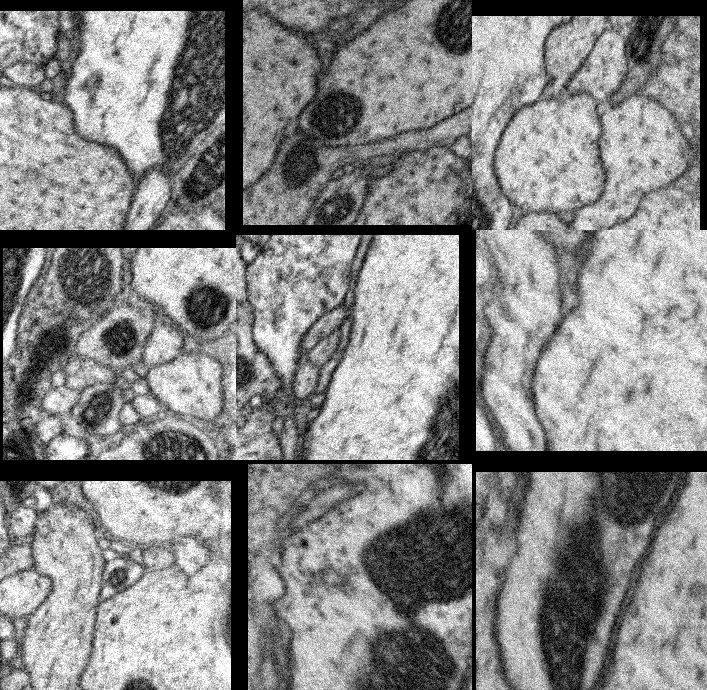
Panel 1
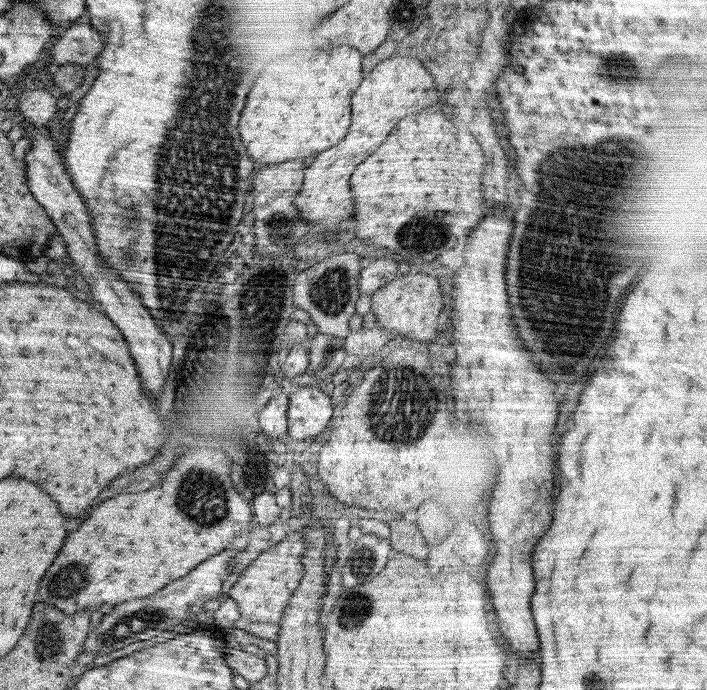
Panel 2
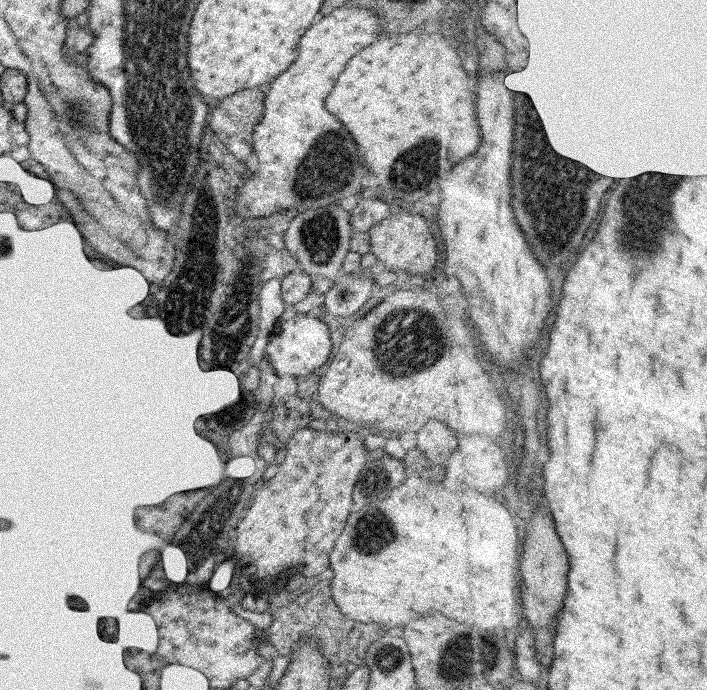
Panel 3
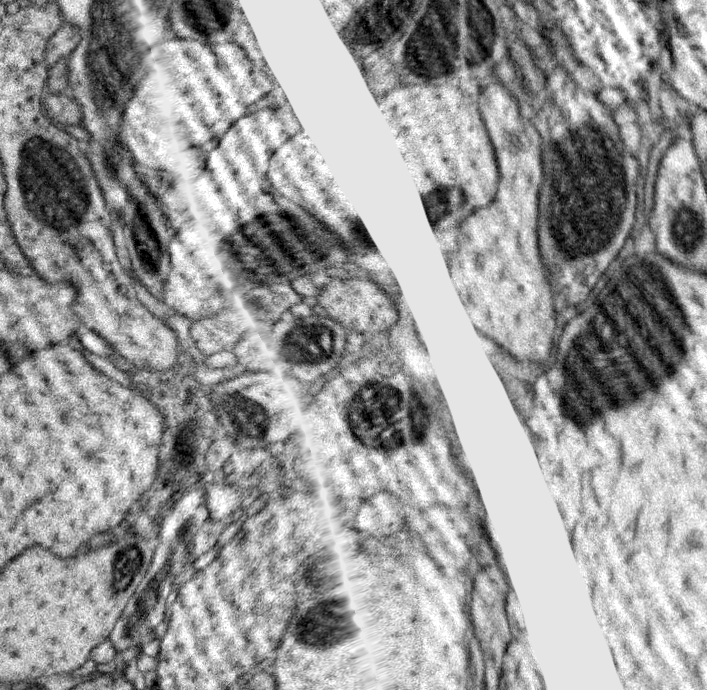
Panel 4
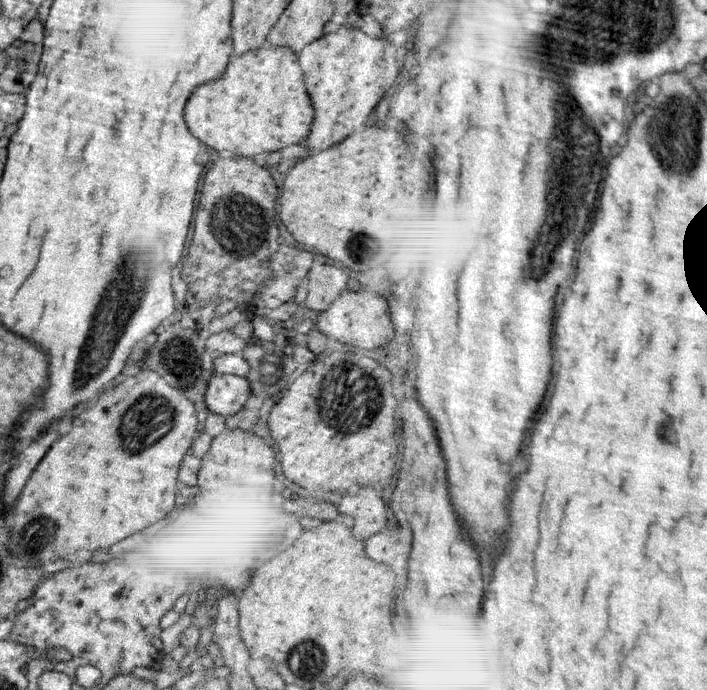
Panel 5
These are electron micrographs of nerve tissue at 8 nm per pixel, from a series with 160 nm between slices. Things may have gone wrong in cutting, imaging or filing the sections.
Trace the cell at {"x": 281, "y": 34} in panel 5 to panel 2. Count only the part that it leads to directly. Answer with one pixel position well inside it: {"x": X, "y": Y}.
{"x": 364, "y": 22}

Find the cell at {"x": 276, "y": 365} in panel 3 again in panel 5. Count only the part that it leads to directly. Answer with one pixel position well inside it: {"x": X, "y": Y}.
{"x": 225, "y": 394}

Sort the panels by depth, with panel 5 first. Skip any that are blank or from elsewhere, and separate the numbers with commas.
5, 1, 2, 3, 4

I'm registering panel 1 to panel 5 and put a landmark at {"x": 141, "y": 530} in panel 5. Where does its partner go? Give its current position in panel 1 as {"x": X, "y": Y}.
{"x": 459, "y": 107}

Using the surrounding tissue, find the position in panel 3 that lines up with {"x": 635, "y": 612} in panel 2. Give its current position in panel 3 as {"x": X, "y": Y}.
{"x": 650, "y": 530}

